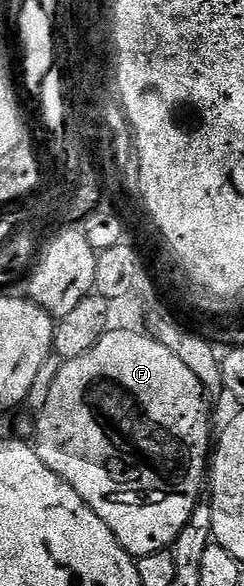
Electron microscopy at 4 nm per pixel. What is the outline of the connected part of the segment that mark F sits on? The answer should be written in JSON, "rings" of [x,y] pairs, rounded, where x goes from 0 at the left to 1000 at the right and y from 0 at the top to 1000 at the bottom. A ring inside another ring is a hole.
{"rings":[[[443,563],[414,573],[406,585],[357,599],[357,606],[324,606],[307,613],[262,618],[254,630],[225,642],[225,650],[197,669],[193,688],[148,706],[143,765],[160,783],[225,804],[357,860],[455,899],[455,913],[488,920],[488,927],[553,954],[586,947],[680,942],[713,932],[750,899],[783,886],[811,857],[828,853],[824,833],[848,828],[848,802],[865,794],[865,746],[857,753],[857,691],[836,660],[799,647],[799,638],[734,606],[701,606],[668,585],[611,573],[607,567],[553,563]]]}

